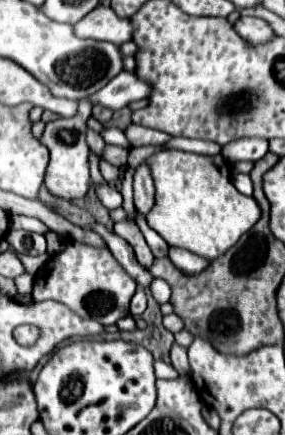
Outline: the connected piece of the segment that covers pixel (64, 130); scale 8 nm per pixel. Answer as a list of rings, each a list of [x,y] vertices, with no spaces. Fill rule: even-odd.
[[[88,99],[79,101],[79,113],[71,119],[59,117],[51,123],[47,123],[41,143],[49,149],[49,167],[45,175],[45,187],[51,195],[61,197],[61,199],[79,199],[85,197],[85,193],[91,187],[91,177],[89,177],[89,147],[85,143],[85,131],[87,131],[87,117],[92,115],[92,105]]]

